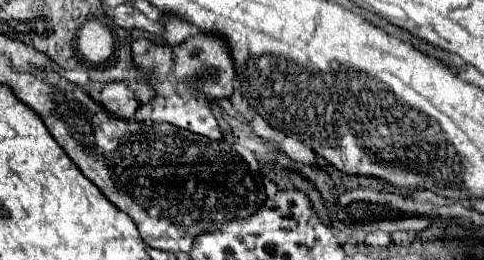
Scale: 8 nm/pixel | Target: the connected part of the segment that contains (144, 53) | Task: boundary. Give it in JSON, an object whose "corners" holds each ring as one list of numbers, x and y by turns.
{"corners":[[197,33,185,39,181,45,175,45,173,71,171,71,171,47,161,47,147,39,137,39,131,43,131,51,135,63,141,69,155,73,151,79,157,91,157,99,153,99,149,105,143,105,135,115,137,119,149,117,157,123,167,121,171,125,189,129,209,139,221,139,219,125,213,113,209,113,209,101,217,97,229,97,233,93,233,81,237,73,225,37,221,37,219,33]]}

